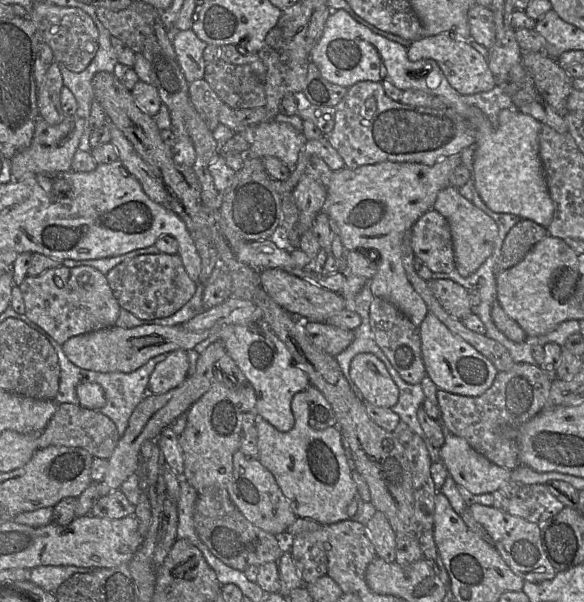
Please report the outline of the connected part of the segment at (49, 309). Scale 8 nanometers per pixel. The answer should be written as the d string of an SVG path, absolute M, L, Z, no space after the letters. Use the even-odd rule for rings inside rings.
M80 265L51 268L38 276L27 276L19 285L25 303L25 315L62 345L69 338L115 326L121 306L113 295L106 276L97 269Z

